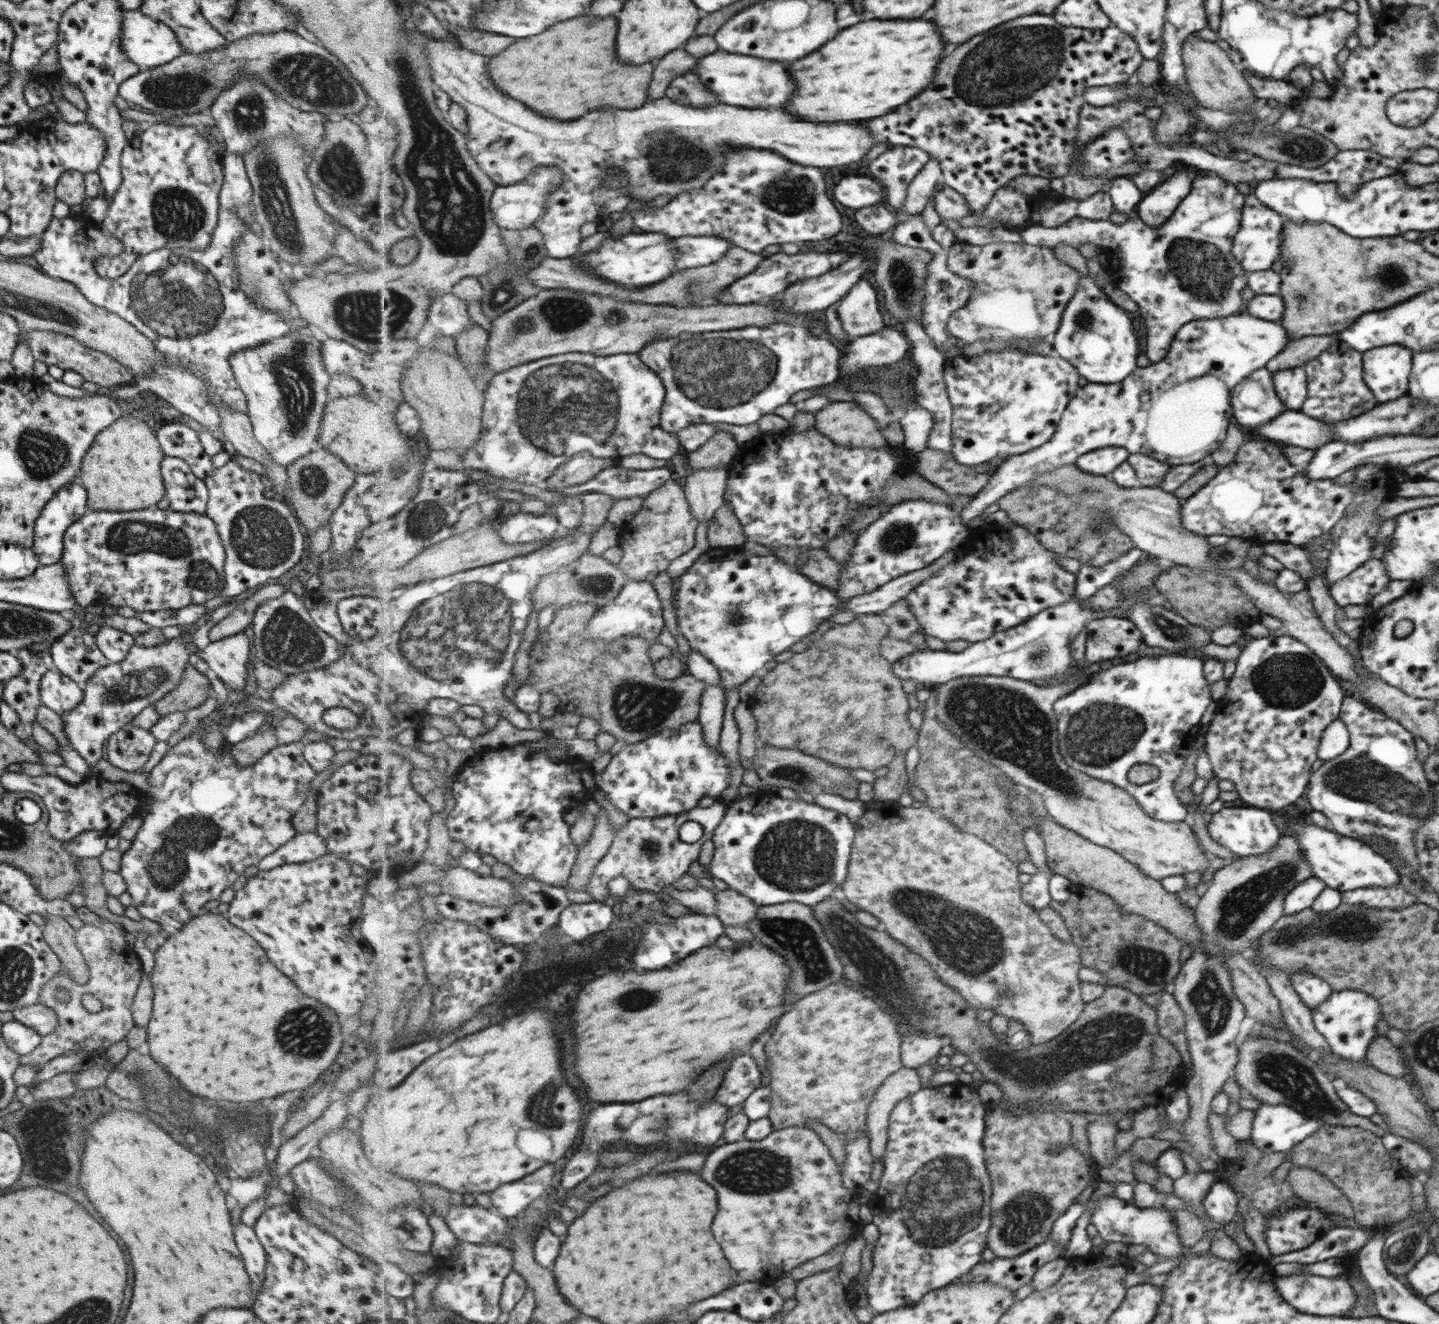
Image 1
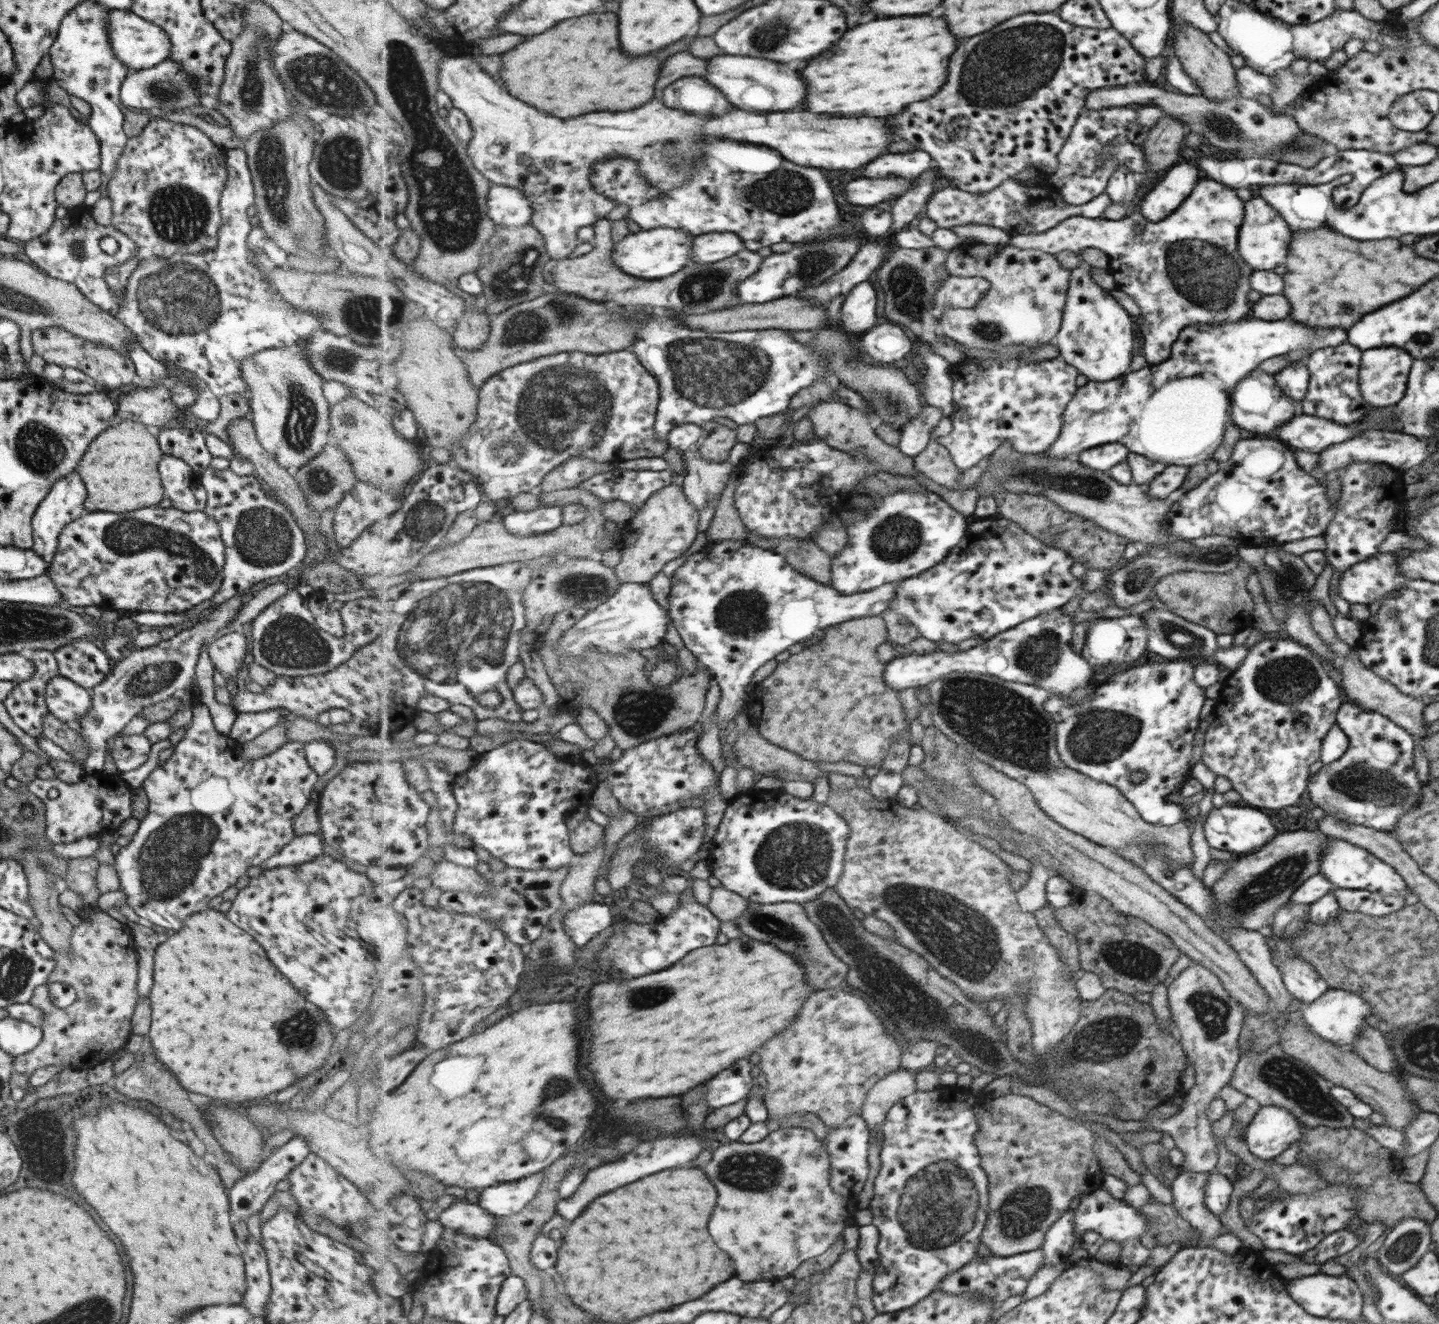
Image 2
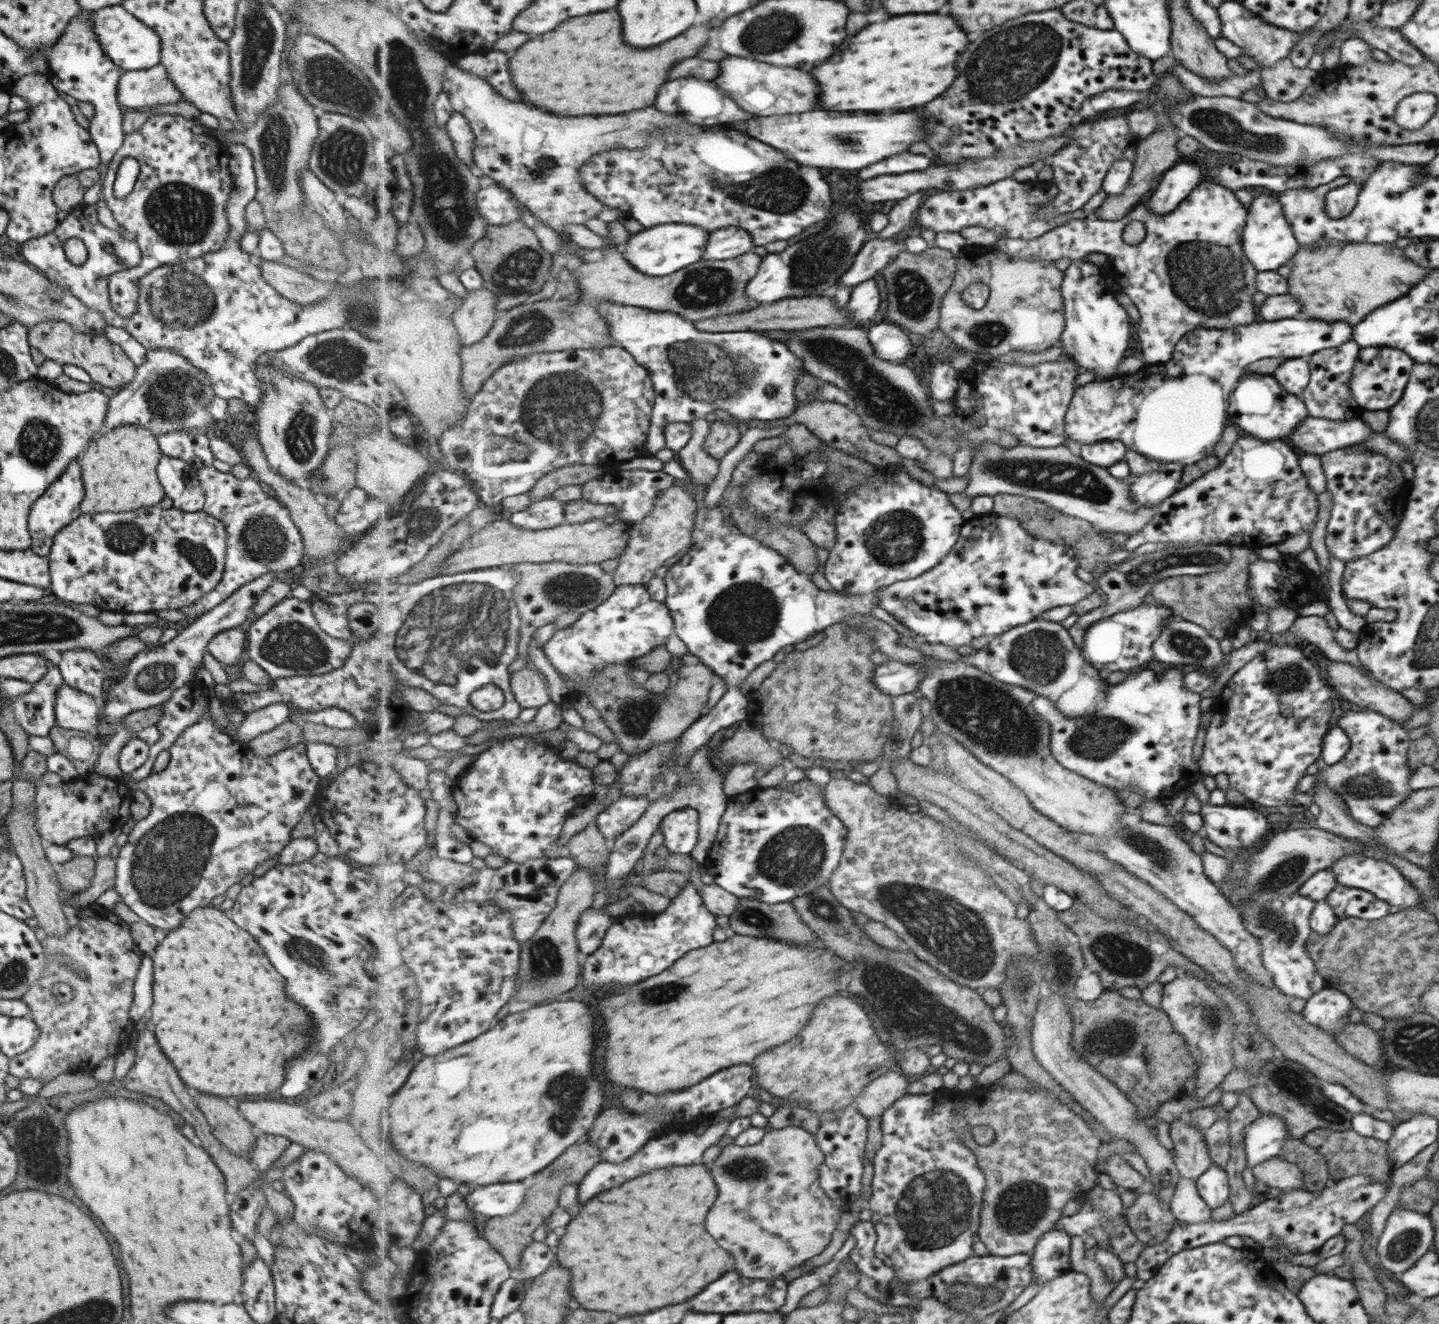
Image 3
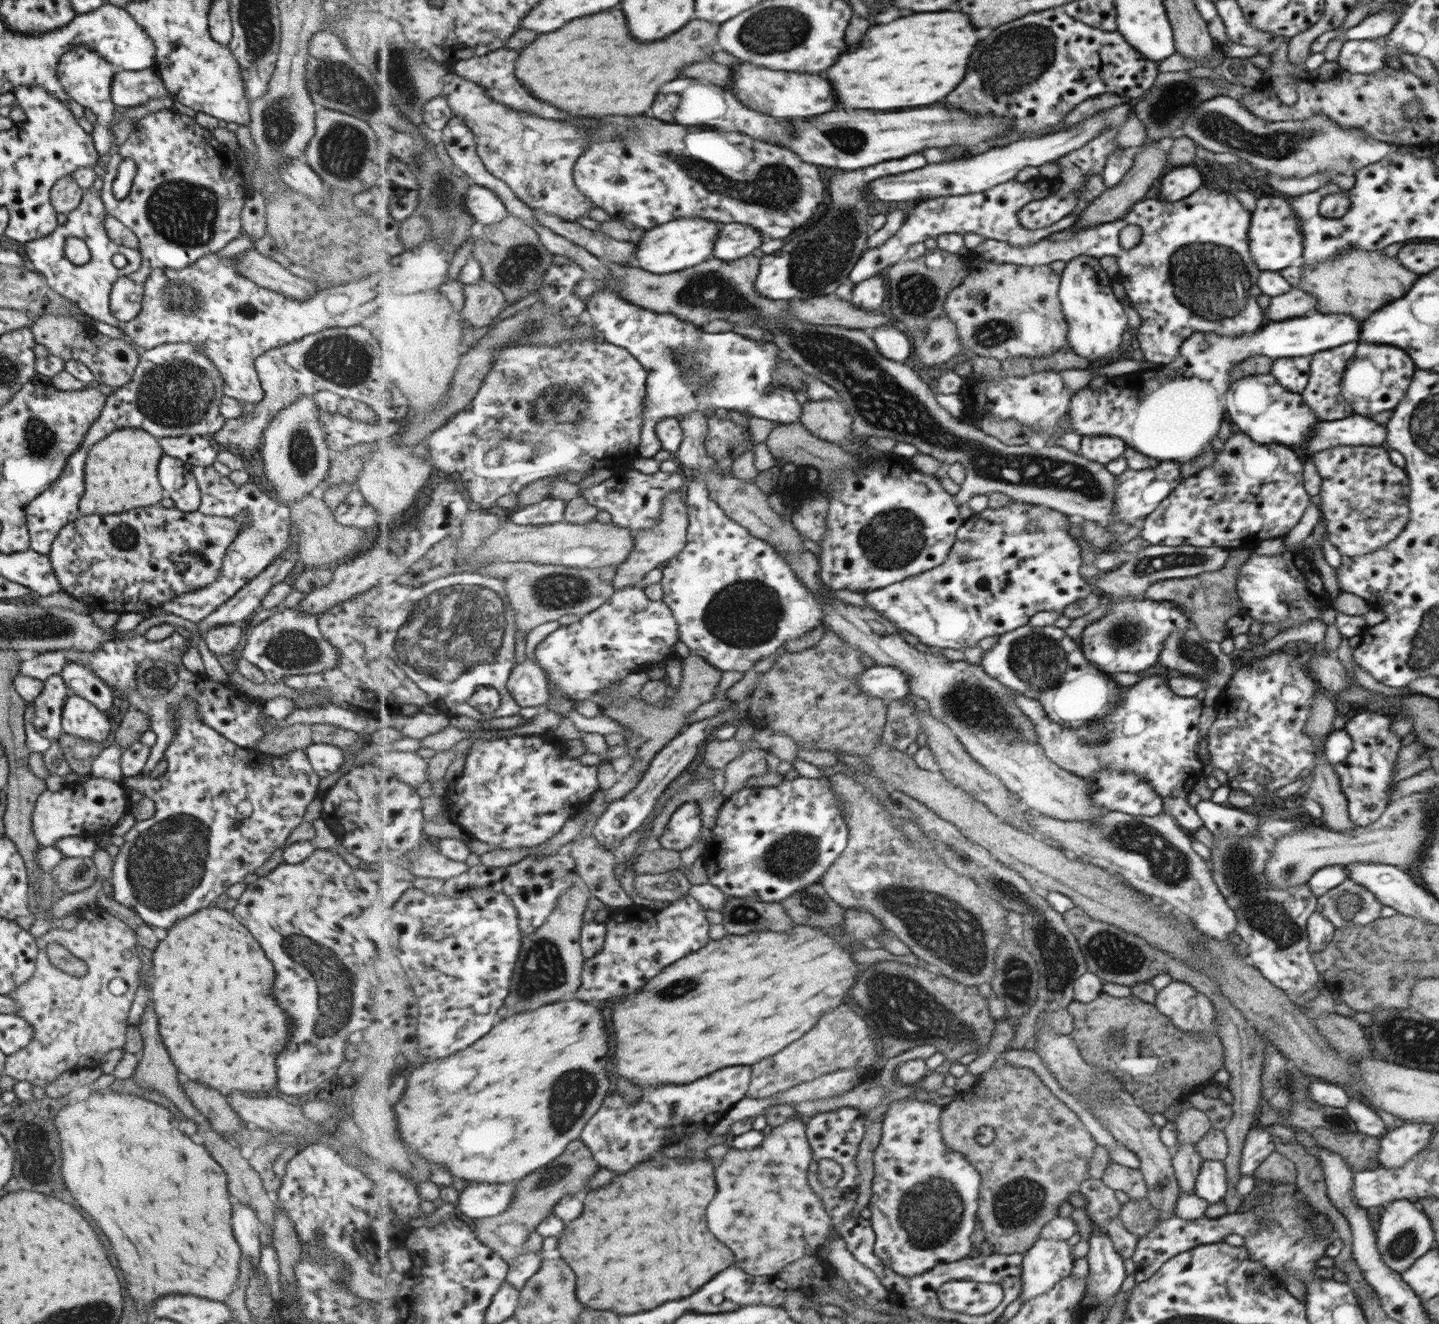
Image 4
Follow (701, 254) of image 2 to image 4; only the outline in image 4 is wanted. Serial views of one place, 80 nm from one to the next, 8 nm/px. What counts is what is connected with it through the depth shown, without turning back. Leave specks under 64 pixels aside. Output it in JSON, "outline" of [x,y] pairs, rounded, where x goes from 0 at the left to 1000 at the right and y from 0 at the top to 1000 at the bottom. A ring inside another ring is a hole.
{"outline":[[[516,168],[501,170],[495,195],[510,197],[521,193],[530,184],[530,177],[524,171]]]}

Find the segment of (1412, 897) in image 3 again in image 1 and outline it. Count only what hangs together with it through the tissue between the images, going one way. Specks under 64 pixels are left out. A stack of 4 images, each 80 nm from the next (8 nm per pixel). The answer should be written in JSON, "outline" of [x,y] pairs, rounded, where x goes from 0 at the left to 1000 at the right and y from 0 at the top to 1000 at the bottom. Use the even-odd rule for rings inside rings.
{"outline":[[[894,618],[893,622],[897,626],[894,631],[901,634],[903,644],[905,647],[905,651],[908,651],[911,662],[918,664],[922,670],[929,673],[940,673],[951,669],[962,671],[972,666],[971,656],[949,637],[931,631],[924,625],[908,624],[903,618]]]}

